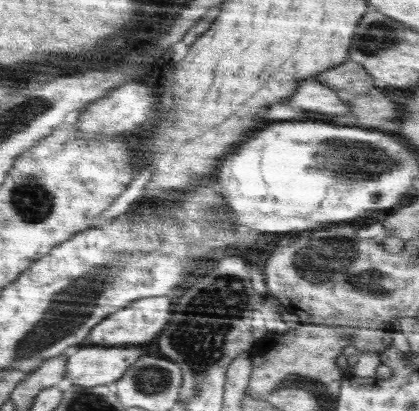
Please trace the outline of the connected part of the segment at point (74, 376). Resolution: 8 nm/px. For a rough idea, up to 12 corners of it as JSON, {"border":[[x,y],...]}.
{"border":[[80,348],[67,358],[63,385],[110,386],[142,348]]}

